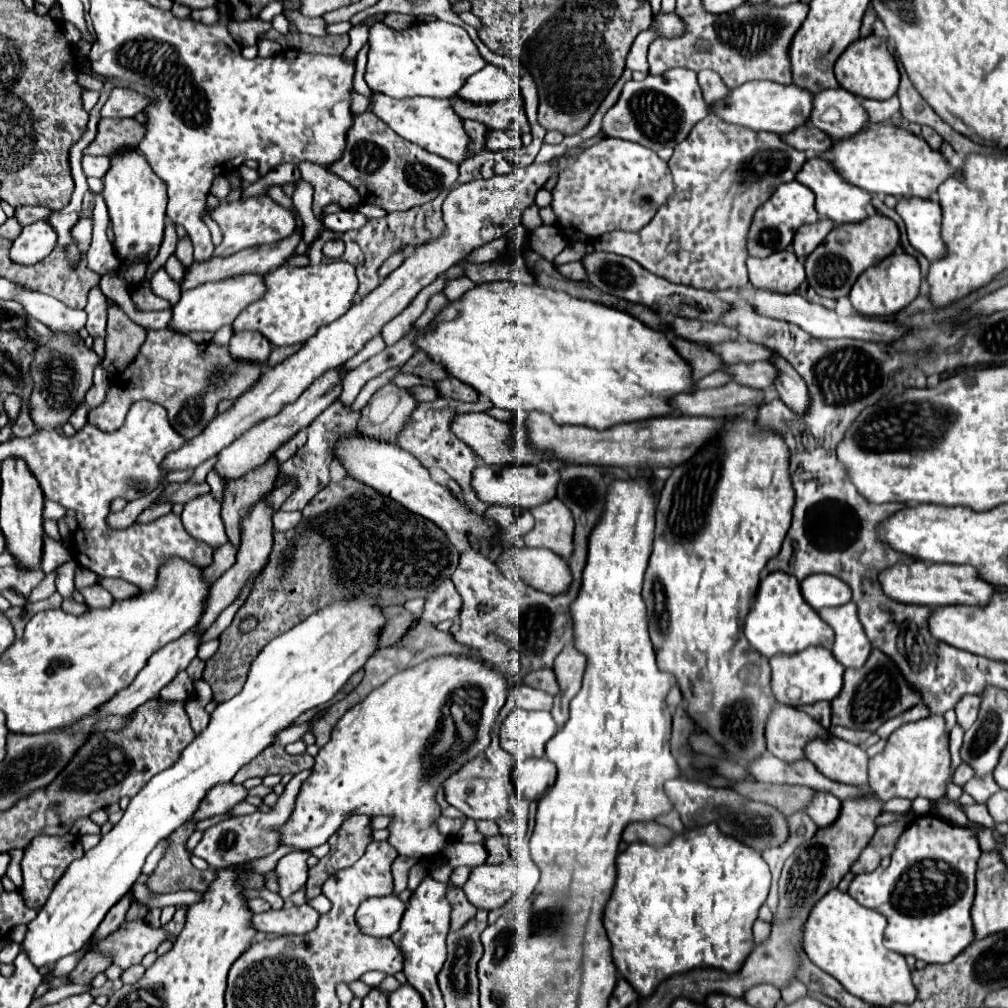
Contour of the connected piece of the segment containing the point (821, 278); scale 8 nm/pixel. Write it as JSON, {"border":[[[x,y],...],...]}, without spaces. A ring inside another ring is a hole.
{"border":[[[881,214],[867,216],[861,222],[839,224],[829,232],[829,236],[807,256],[805,272],[809,286],[823,298],[843,298],[851,292],[851,286],[861,272],[879,264],[885,256],[893,254],[899,244],[899,228],[893,220]]]}

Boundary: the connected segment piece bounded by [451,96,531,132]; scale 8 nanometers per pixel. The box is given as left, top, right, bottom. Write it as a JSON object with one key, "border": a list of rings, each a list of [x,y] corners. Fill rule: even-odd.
{"border":[[[457,96],[451,100],[455,112],[461,118],[473,118],[483,122],[489,130],[519,130],[529,132],[529,122],[525,114],[523,96],[513,96],[513,100],[497,102],[497,104],[465,104],[465,100],[457,100]]]}

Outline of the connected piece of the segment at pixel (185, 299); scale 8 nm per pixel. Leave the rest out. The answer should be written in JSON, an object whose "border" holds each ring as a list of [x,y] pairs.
{"border":[[[239,274],[239,276],[231,276],[227,280],[199,284],[199,286],[185,290],[181,294],[181,300],[173,308],[171,328],[181,332],[181,334],[187,334],[191,330],[217,332],[221,326],[231,324],[249,304],[259,300],[265,292],[267,292],[265,278],[259,274]]]}

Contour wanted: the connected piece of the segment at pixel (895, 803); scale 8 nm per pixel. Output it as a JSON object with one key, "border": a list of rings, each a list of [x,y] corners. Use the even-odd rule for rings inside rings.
{"border":[[[889,800],[889,802],[883,804],[883,812],[903,814],[903,812],[907,812],[909,806],[911,806],[911,800]]]}

